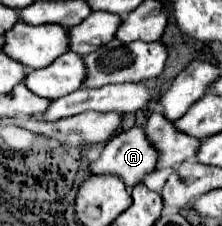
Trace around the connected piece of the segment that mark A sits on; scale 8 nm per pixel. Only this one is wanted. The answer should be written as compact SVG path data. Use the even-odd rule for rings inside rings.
M136 125L112 137L102 155L90 163L90 171L96 175L118 175L126 187L132 189L136 183L142 183L148 173L156 171L158 157L160 153L148 139L144 127Z

